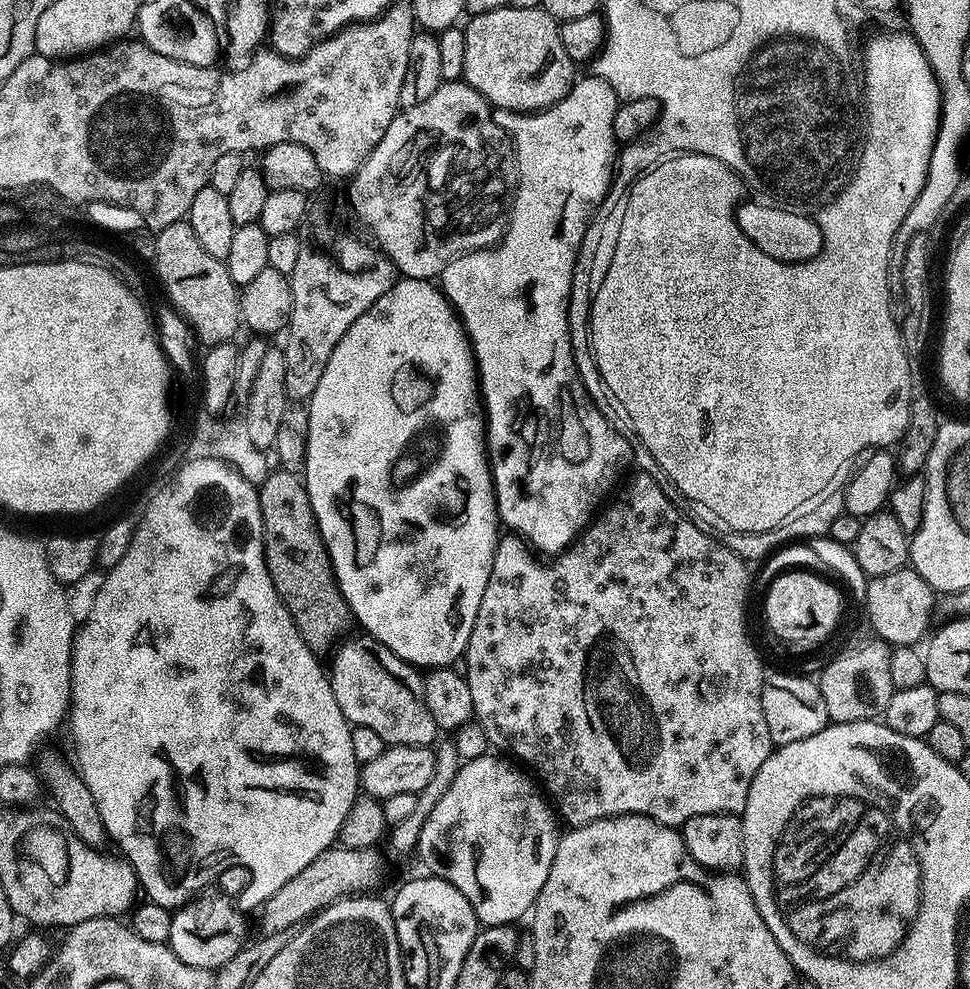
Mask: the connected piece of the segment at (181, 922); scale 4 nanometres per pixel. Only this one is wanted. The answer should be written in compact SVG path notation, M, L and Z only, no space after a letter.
M205 891L172 912L167 945L179 960L191 968L218 970L230 962L230 958L237 956L246 943L244 920L239 916L237 905L233 901L232 905L222 893L212 891Z

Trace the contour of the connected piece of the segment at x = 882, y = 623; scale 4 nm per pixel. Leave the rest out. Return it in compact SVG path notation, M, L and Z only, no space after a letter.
M905 566L890 574L871 577L868 582L867 602L867 623L885 644L916 646L919 645L920 639L922 639L921 641L925 639L926 633L929 631L928 623L932 620L932 612L934 616L934 590L917 574L915 568Z

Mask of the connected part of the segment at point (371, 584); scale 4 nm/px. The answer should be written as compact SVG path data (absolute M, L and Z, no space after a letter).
M400 278L386 294L382 294L382 298L378 298L378 302L374 302L374 306L370 306L370 310L366 310L366 314L362 314L362 318L358 318L358 322L354 322L354 326L350 326L350 330L346 330L338 346L334 346L330 362L326 362L326 370L318 382L318 390L314 390L312 399L306 404L309 438L302 479L336 575L336 585L346 598L355 623L361 624L371 639L386 646L398 659L420 670L452 666L463 657L470 642L470 630L474 630L474 618L478 618L478 606L482 606L482 594L486 594L486 582L490 582L496 542L502 535L486 451L486 421L481 400L476 356L464 323L452 303L432 280Z

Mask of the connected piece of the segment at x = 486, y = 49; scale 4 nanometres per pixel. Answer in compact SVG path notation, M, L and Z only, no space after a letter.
M505 6L490 10L486 14L472 16L469 21L464 28L466 66L462 79L471 88L481 92L493 109L505 108L511 112L531 114L541 108L554 106L572 89L577 65L570 58L570 54L566 54L566 46L562 46L560 24L545 8L518 10Z

